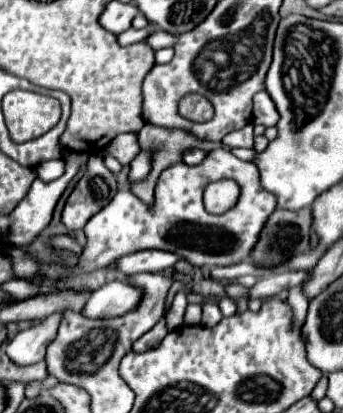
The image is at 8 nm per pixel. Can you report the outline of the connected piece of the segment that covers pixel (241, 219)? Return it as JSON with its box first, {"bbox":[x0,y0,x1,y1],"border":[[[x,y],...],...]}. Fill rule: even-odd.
{"bbox":[33,148,277,286],"border":[[[221,148],[205,156],[199,166],[173,164],[161,172],[155,186],[155,206],[147,208],[131,190],[119,190],[115,198],[97,212],[84,226],[85,250],[75,266],[63,266],[63,262],[51,262],[33,276],[33,284],[41,286],[43,280],[59,280],[77,274],[87,274],[97,268],[109,266],[121,256],[139,250],[167,250],[201,266],[231,266],[249,258],[267,218],[277,208],[275,194],[267,192],[259,182],[259,170],[253,162],[243,162]],[[227,174],[239,174],[239,202],[225,214],[213,216],[203,208],[203,190],[207,184],[227,178]]]}

